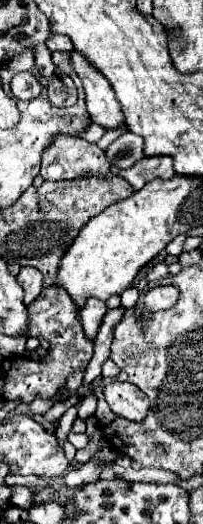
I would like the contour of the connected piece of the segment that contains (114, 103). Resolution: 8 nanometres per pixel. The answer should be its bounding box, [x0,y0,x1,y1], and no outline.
[72,52,124,130]

